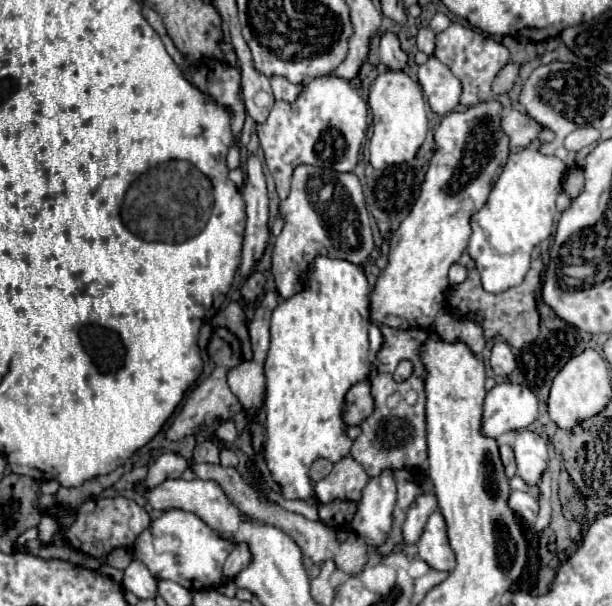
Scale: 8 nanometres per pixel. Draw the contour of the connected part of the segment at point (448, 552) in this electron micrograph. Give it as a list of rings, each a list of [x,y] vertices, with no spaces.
[[[440,511],[432,513],[424,533],[418,541],[420,557],[438,571],[452,571],[456,567],[456,555],[446,537],[446,521]]]

